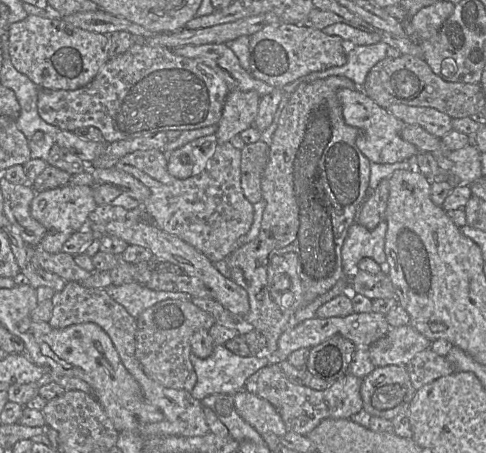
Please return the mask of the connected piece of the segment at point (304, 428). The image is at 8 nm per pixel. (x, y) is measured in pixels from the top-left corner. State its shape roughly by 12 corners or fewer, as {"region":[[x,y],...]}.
{"region":[[277,362],[245,388],[273,405],[288,431],[308,436],[324,419],[363,409],[349,373],[322,391],[290,382]]}

